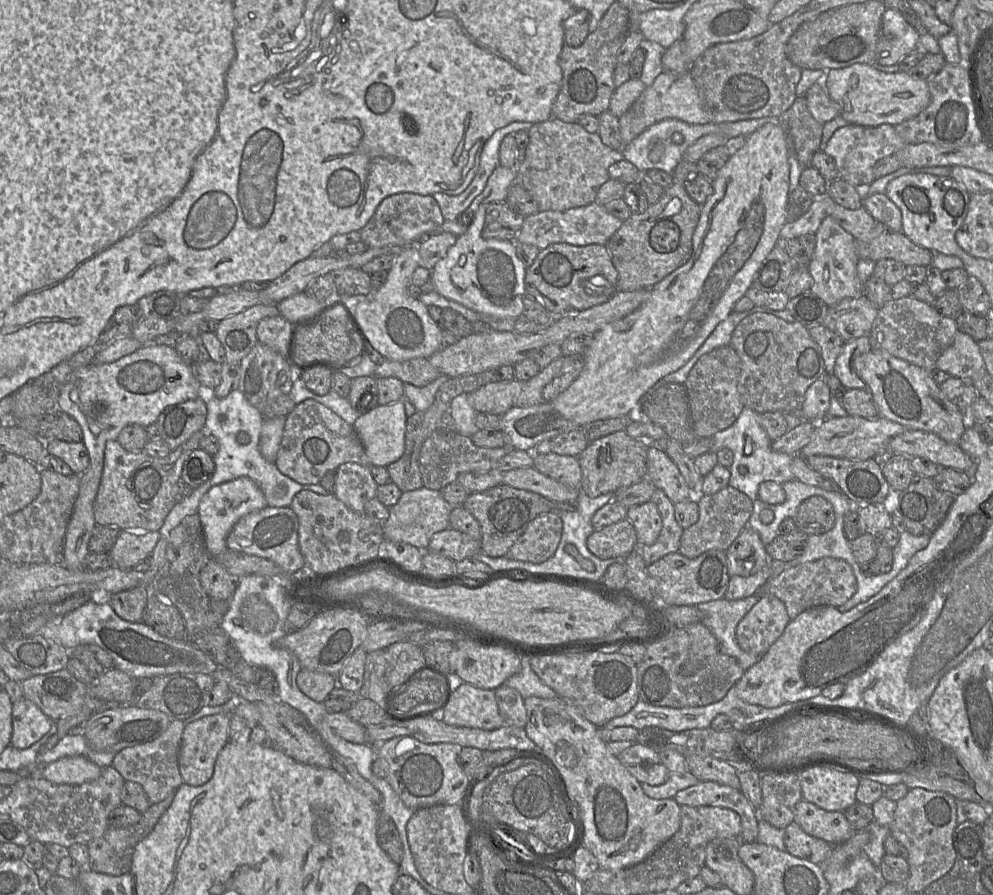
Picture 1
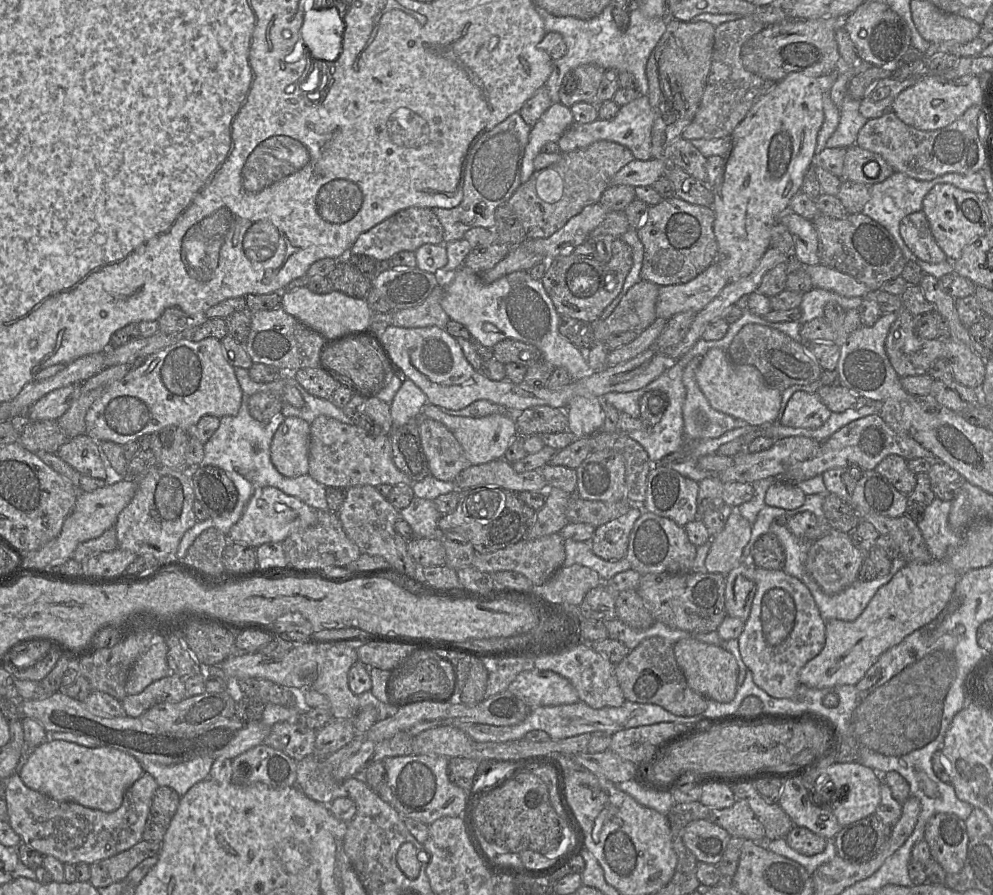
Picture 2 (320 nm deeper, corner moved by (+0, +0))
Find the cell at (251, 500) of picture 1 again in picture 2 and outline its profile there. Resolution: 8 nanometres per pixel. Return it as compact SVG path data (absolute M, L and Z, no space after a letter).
M257 488L247 502L241 518L230 528L227 537L230 542L253 548L268 542L282 543L291 533L314 525L317 522L317 512L317 509L277 488Z

